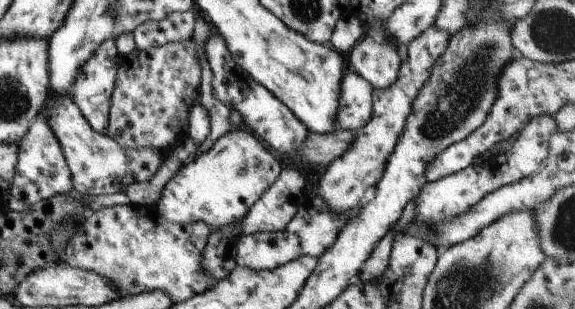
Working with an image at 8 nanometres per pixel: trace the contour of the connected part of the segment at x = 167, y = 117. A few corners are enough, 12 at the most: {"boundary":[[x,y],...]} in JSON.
{"boundary":[[191,38],[122,59],[106,136],[169,149],[200,102]]}

